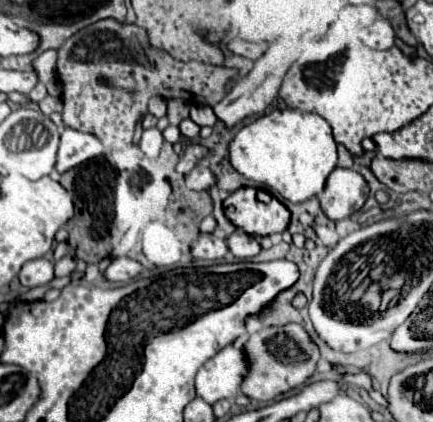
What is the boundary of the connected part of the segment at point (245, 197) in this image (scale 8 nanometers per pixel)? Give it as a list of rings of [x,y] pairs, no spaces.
[[[241,187],[231,193],[225,199],[223,211],[235,227],[257,237],[283,231],[289,223],[287,207],[277,199],[271,205],[261,203],[257,199],[257,187]]]

